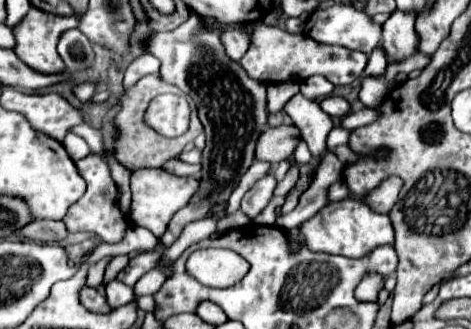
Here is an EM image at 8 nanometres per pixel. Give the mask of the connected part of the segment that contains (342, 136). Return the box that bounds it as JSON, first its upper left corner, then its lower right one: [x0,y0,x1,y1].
[326,127,350,151]

